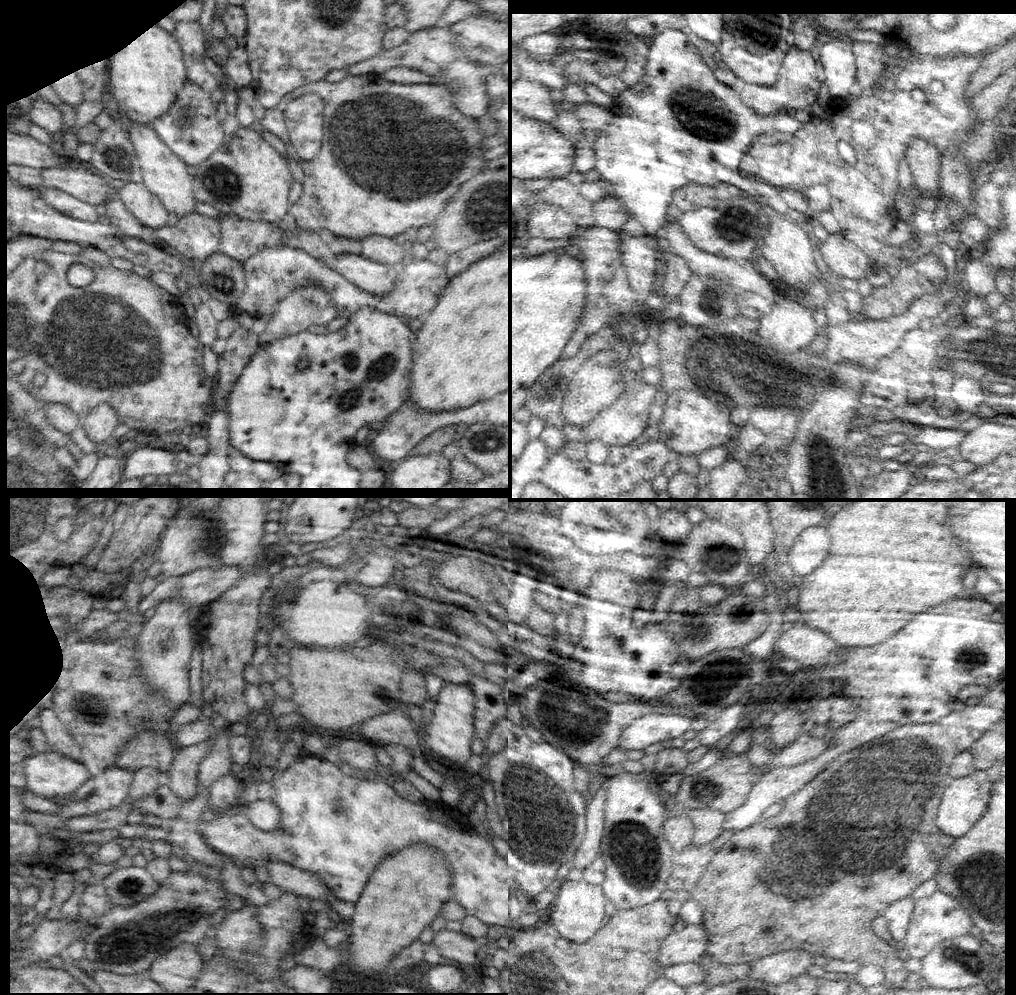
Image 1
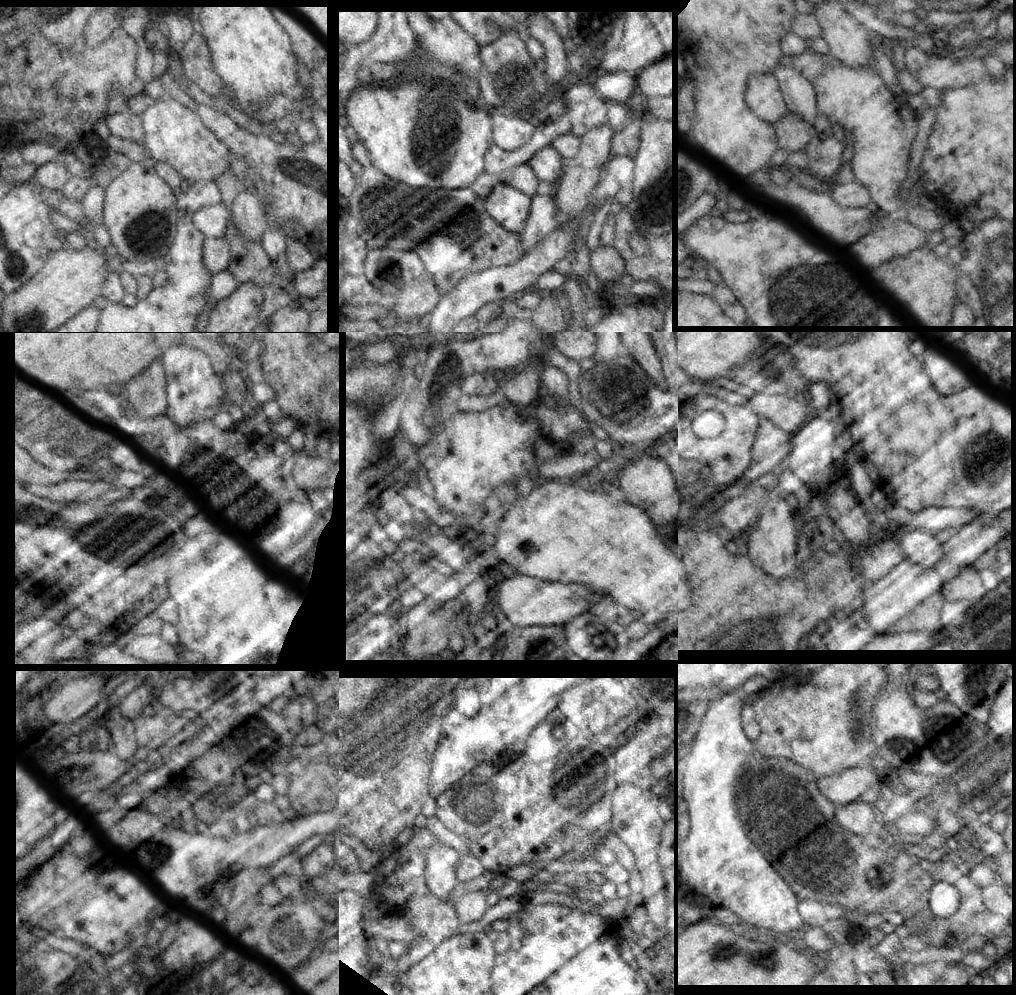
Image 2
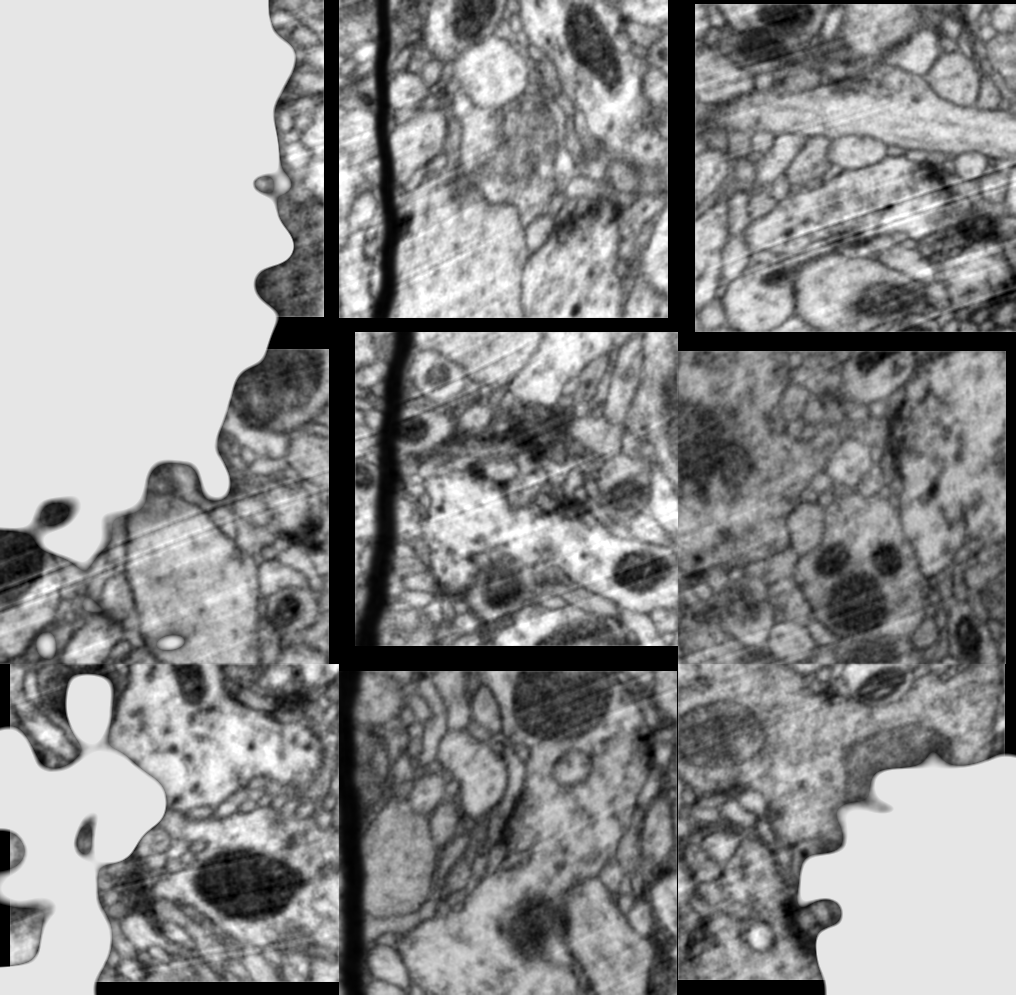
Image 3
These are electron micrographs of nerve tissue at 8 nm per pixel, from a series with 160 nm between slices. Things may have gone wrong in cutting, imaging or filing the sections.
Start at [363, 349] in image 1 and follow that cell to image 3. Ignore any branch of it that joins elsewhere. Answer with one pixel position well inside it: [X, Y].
[180, 746]

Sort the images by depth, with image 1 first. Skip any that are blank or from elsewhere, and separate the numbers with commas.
1, 3, 2

